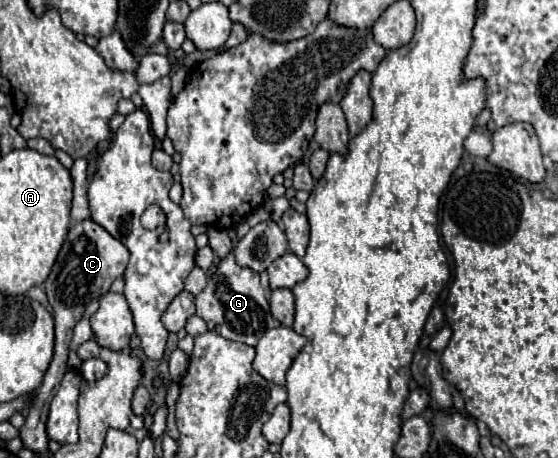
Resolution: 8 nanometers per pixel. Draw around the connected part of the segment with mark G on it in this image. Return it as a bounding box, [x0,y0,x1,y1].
[197,254,279,346]

